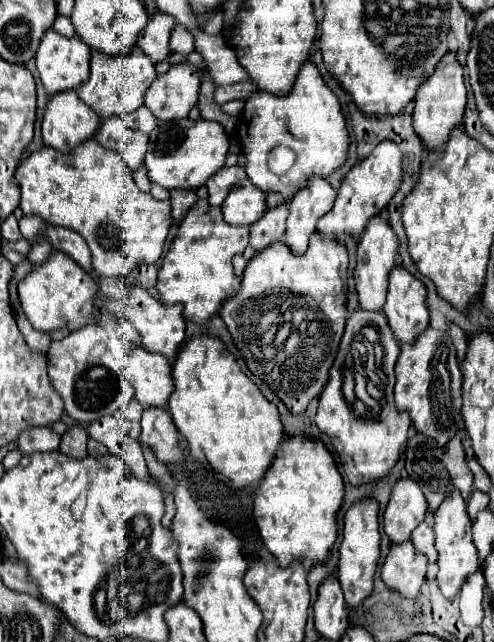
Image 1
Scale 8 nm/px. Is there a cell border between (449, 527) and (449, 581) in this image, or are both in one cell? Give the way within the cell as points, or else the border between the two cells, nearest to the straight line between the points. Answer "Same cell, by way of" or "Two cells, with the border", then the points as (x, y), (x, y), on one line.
Same cell, by way of (445, 547)

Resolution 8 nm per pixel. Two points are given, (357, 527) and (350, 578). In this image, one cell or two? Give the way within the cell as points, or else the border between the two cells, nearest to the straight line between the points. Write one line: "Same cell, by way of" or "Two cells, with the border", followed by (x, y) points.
Same cell, by way of (353, 571)

